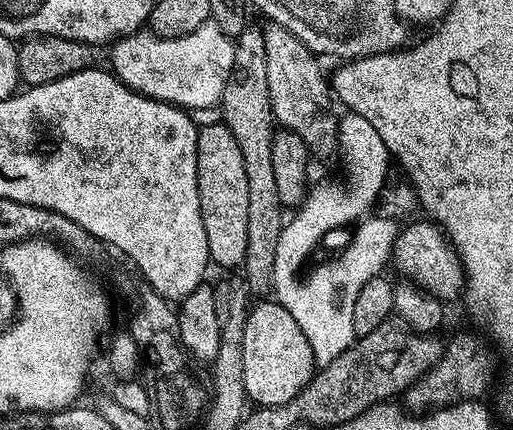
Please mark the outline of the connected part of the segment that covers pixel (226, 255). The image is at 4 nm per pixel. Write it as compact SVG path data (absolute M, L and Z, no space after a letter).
M226 124L202 125L197 138L197 194L201 222L205 222L205 238L209 238L211 264L220 264L223 268L238 269L245 258L249 246L249 178L245 175L245 158L241 158L241 146Z

